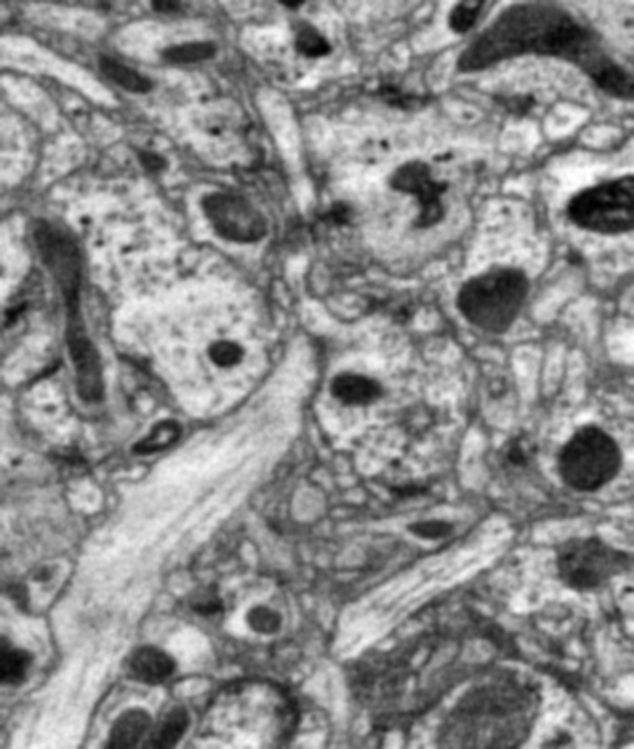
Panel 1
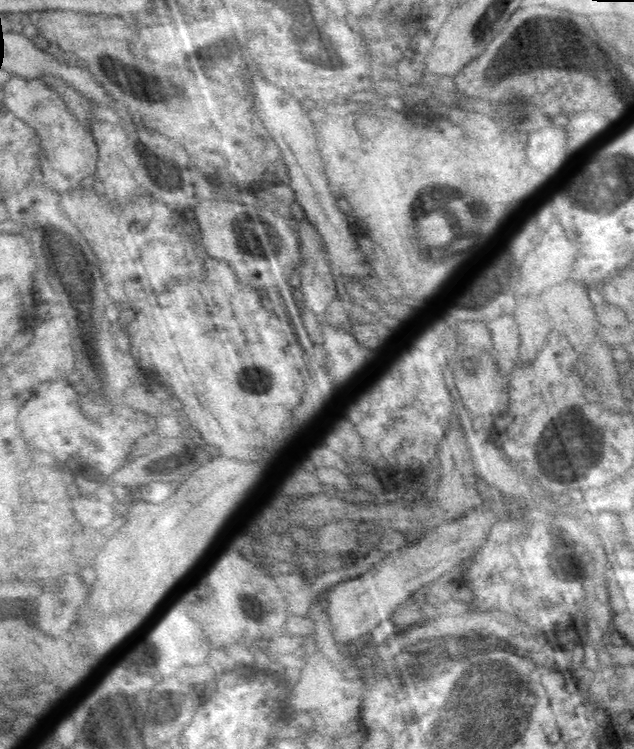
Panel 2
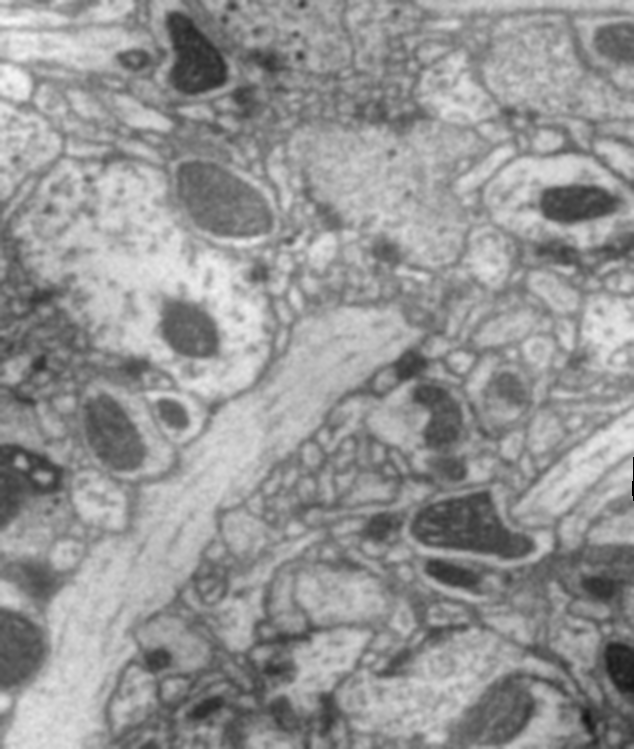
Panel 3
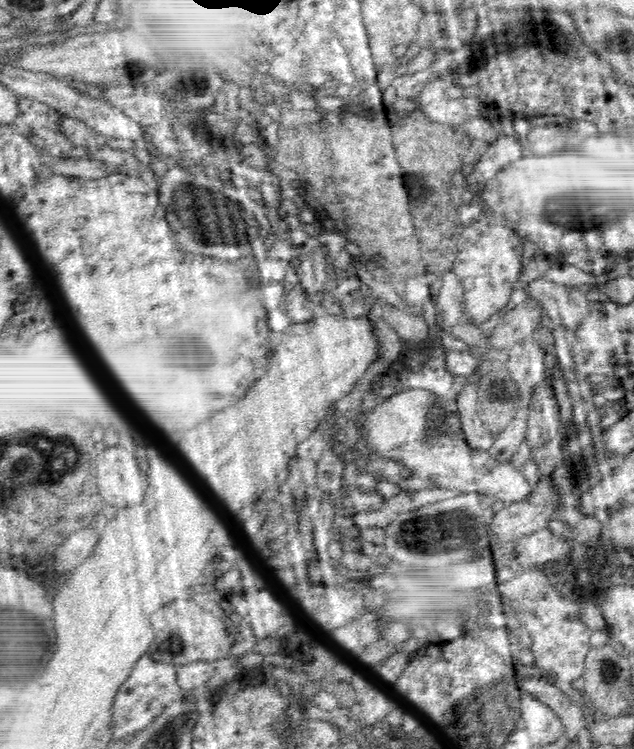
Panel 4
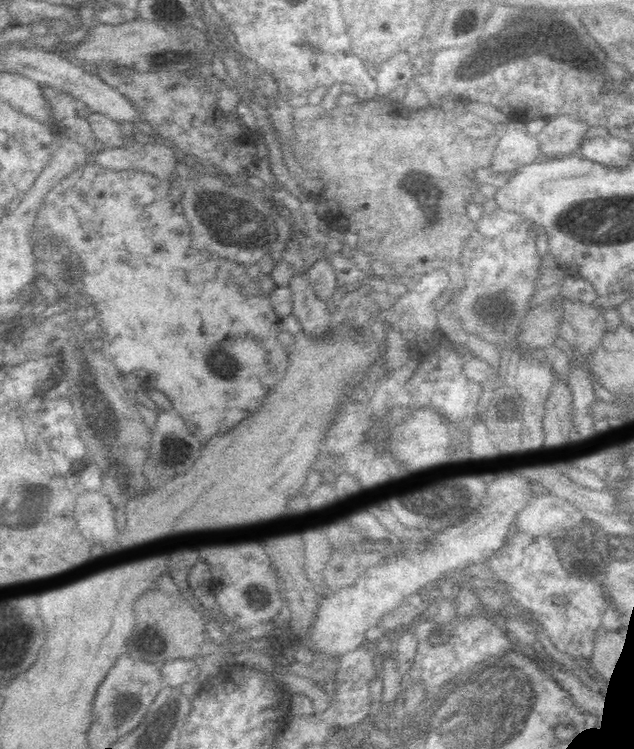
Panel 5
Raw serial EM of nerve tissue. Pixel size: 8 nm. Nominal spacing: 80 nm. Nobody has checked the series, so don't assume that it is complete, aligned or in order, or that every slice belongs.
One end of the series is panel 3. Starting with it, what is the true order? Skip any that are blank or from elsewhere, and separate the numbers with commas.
3, 4, 5, 1, 2

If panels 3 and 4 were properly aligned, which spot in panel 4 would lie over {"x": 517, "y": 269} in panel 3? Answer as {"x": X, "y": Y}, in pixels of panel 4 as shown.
{"x": 511, "y": 274}

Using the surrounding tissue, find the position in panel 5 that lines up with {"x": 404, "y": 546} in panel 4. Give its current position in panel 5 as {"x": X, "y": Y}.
{"x": 410, "y": 509}

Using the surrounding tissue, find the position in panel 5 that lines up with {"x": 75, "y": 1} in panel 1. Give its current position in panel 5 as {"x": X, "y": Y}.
{"x": 76, "y": 4}

